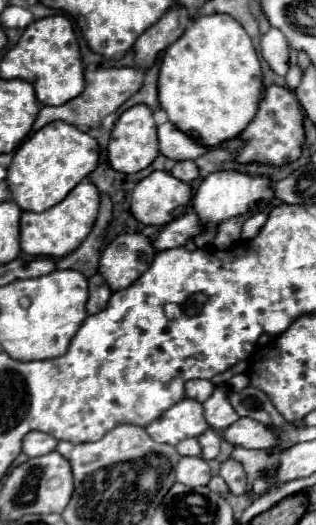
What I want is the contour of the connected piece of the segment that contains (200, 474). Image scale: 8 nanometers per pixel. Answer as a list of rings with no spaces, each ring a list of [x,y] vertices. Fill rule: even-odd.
[[[180,457],[176,465],[176,481],[184,483],[188,487],[198,487],[198,485],[208,485],[210,481],[210,467],[204,459],[200,457]]]

